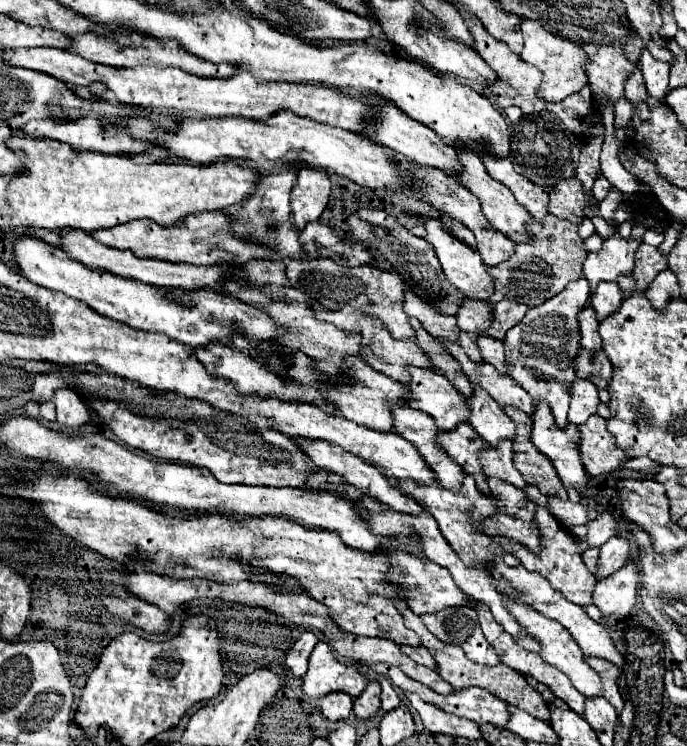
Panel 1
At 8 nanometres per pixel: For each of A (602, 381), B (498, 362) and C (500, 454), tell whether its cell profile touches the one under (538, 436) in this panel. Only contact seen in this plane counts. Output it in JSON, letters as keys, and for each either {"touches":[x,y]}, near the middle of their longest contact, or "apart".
{"A":"apart","B":"apart","C":"apart"}

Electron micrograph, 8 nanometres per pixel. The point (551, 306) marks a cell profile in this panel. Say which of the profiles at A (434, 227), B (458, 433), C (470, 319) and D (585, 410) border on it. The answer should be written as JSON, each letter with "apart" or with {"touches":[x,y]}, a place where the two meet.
{"A":"apart","B":"apart","C":"apart","D":{"touches":[569,397]}}

